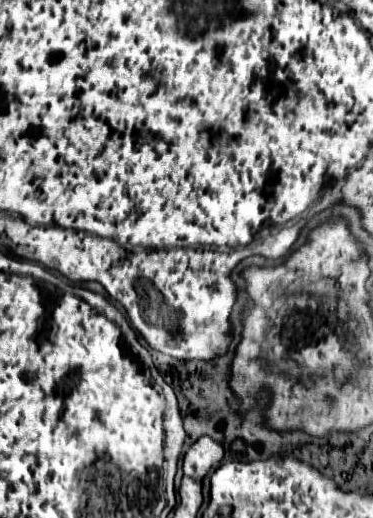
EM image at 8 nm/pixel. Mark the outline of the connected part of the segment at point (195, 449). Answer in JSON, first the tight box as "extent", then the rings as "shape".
{"extent":[184,436,224,480],"shape":[[[200,436],[184,454],[184,474],[196,480],[202,480],[210,468],[220,464],[224,456],[224,448],[220,442],[210,436]]]}

